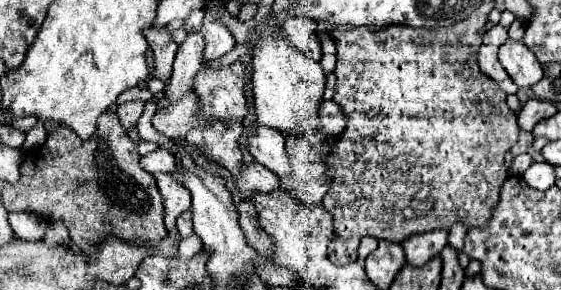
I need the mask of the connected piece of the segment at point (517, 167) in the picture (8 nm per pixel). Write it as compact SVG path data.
M527 153L517 155L517 157L513 157L513 163L511 163L511 167L509 167L509 173L521 177L521 173L523 173L531 163L533 163L533 159L531 159Z

